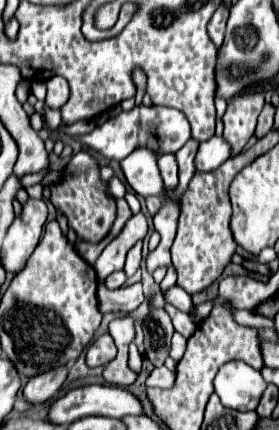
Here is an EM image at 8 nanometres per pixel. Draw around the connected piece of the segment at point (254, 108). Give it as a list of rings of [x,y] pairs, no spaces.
[[[263,92],[235,96],[225,112],[225,140],[231,144],[231,154],[237,156],[255,132],[257,116],[263,110]]]

